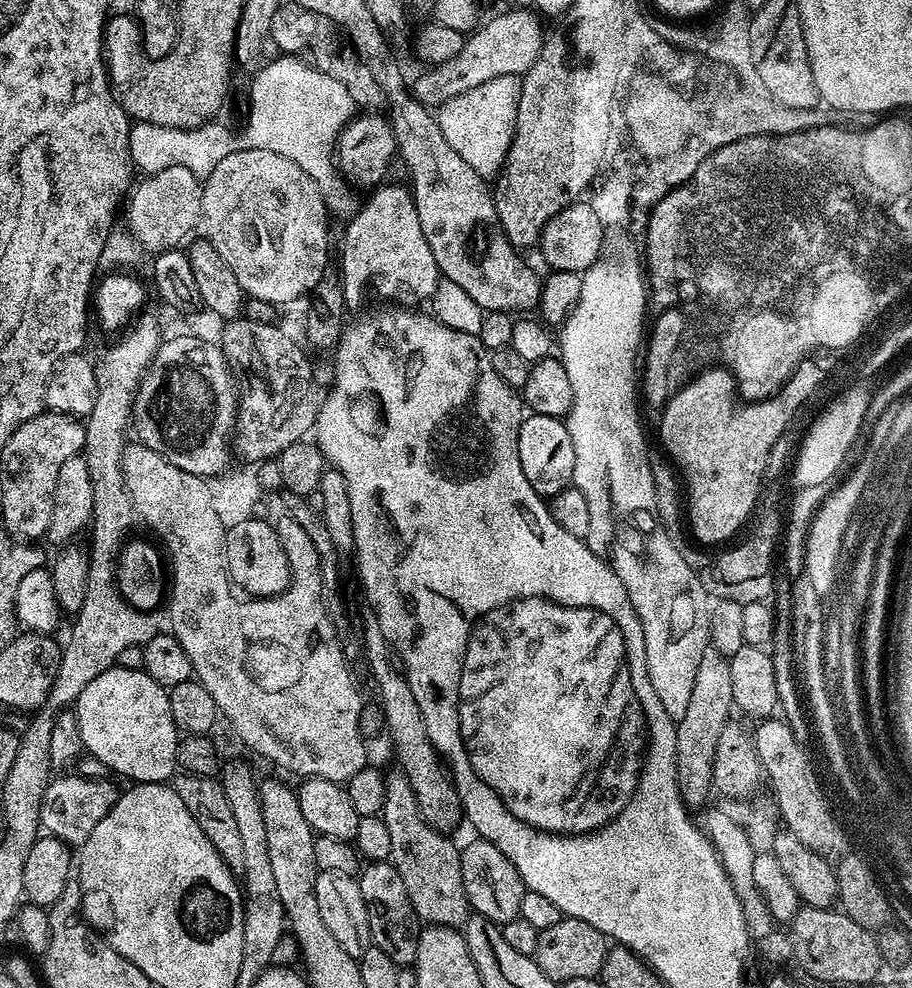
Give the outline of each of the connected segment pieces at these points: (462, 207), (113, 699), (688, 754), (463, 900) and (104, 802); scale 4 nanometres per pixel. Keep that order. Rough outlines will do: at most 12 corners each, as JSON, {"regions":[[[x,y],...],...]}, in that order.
{"regions":[[[391,55],[396,148],[439,273],[487,313],[534,310],[543,281],[491,187]],[[108,668],[76,700],[83,751],[128,782],[177,771],[168,689]],[[705,651],[676,720],[685,809],[713,795],[714,749],[733,708],[728,660]],[[387,777],[390,862],[421,921],[470,915],[461,849]],[[60,774],[42,794],[40,827],[69,846],[116,805],[108,778]]]}

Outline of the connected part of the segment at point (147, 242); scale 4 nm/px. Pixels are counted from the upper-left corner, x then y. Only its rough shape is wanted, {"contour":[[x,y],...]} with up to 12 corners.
{"contour":[[184,167],[142,179],[129,233],[152,256],[201,223],[201,181]]}

